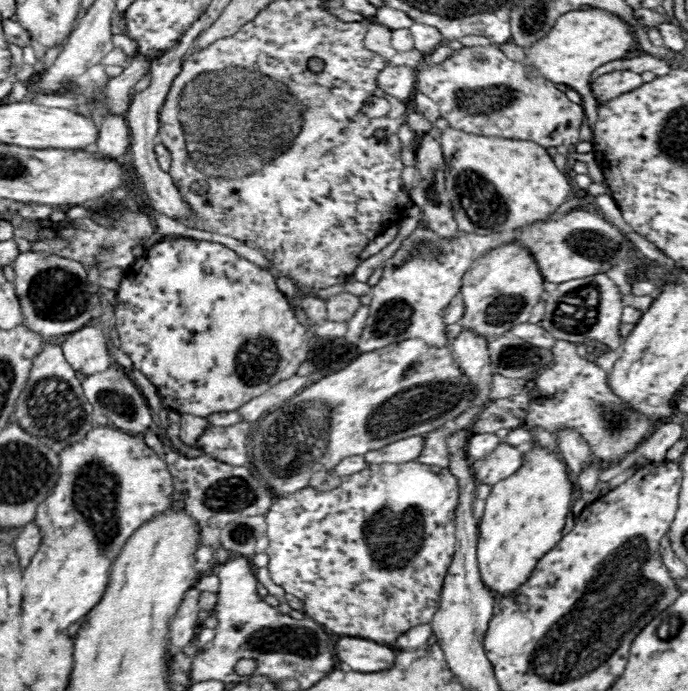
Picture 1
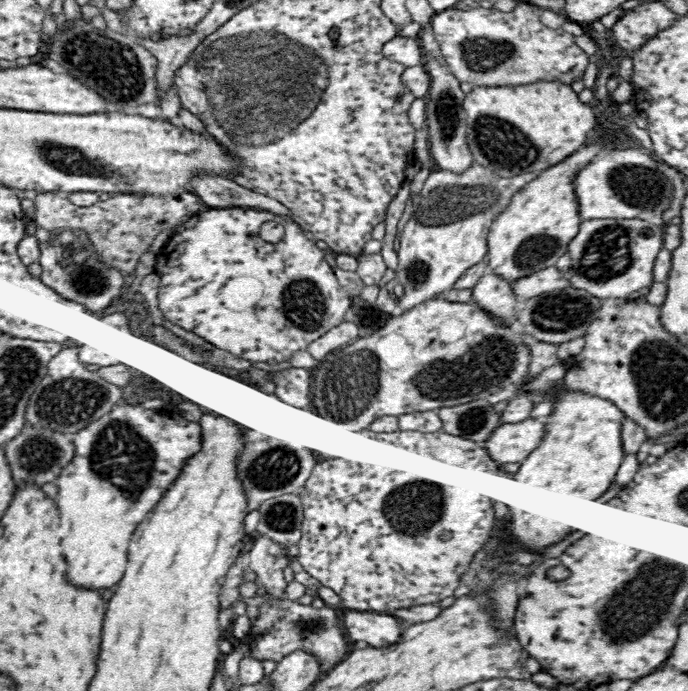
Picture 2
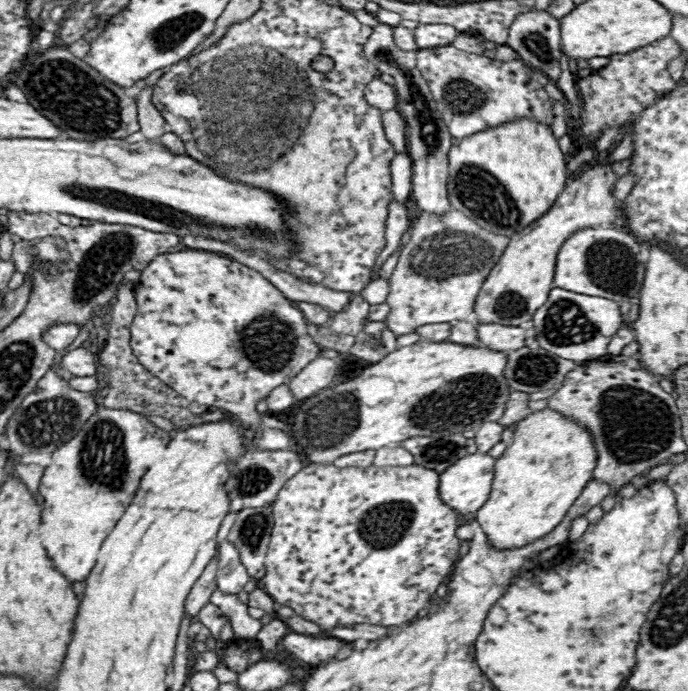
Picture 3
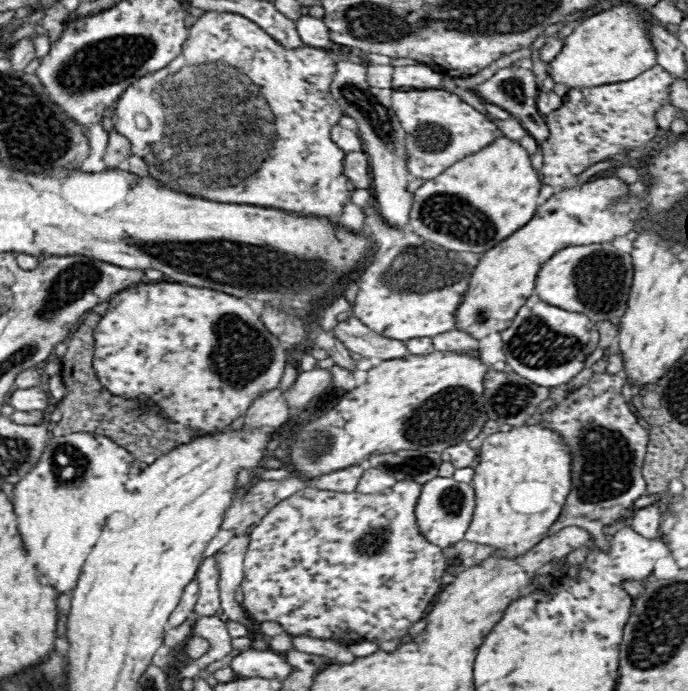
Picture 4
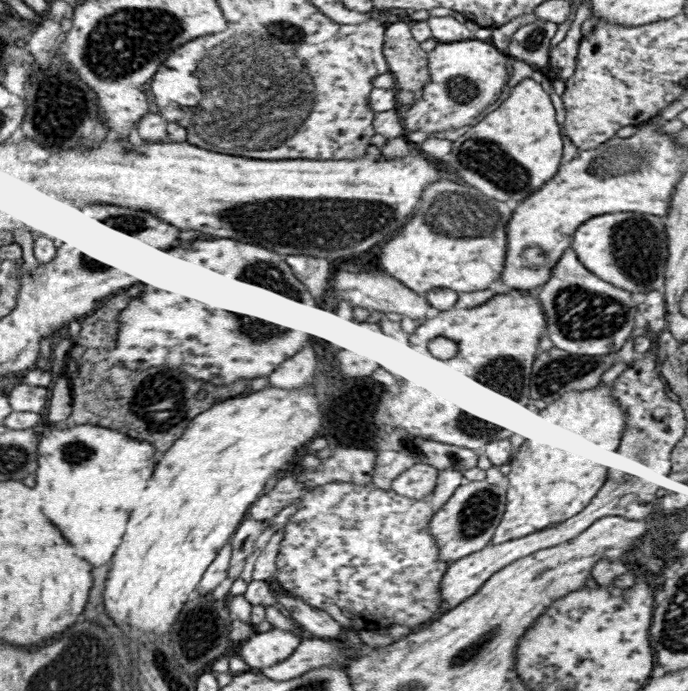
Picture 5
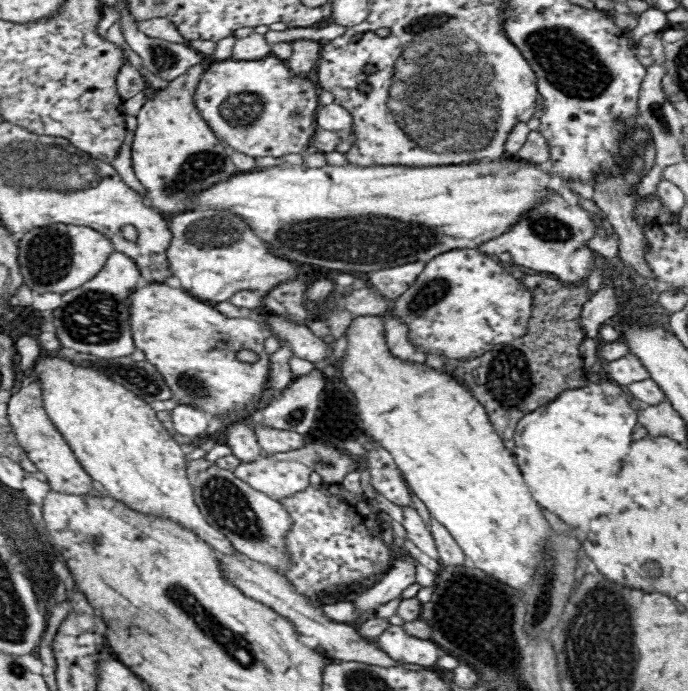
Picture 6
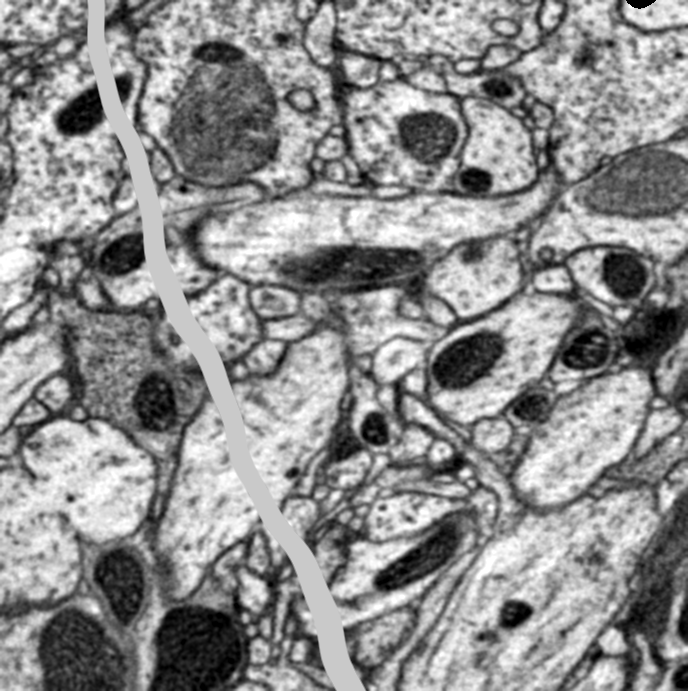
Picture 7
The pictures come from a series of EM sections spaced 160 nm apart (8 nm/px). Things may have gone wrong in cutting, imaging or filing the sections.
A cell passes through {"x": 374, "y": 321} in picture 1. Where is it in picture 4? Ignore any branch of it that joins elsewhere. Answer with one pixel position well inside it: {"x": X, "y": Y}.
{"x": 411, "y": 289}

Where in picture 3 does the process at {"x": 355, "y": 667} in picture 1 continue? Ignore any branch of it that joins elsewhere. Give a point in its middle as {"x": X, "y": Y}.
{"x": 311, "y": 651}

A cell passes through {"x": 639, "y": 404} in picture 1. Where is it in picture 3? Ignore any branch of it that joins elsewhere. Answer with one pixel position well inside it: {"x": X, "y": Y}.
{"x": 679, "y": 309}

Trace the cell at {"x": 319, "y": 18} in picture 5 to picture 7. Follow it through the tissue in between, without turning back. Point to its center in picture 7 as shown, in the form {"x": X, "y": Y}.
{"x": 218, "y": 80}

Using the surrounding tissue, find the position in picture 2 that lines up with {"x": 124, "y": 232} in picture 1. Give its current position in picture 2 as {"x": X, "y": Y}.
{"x": 156, "y": 211}

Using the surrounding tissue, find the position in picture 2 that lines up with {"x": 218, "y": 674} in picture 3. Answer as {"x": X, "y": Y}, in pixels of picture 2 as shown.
{"x": 269, "y": 654}

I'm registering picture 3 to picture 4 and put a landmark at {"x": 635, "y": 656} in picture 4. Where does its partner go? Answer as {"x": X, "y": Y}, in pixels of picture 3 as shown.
{"x": 656, "y": 637}

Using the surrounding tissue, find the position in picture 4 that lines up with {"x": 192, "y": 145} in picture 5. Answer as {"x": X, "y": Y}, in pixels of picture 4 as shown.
{"x": 154, "y": 180}

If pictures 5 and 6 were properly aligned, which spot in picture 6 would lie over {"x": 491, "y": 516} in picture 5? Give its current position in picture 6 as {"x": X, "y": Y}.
{"x": 206, "y": 499}

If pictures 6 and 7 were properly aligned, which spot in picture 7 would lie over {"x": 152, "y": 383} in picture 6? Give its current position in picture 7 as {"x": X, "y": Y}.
{"x": 525, "y": 406}

